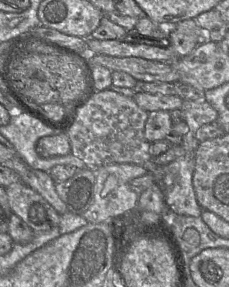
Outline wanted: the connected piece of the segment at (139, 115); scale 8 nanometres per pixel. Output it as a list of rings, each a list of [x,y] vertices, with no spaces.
[[[110,89],[96,92],[78,111],[75,122],[67,132],[71,154],[82,160],[90,168],[112,164],[136,164],[154,176],[162,189],[163,167],[154,162],[149,153],[151,143],[144,136],[148,117],[132,97]]]

